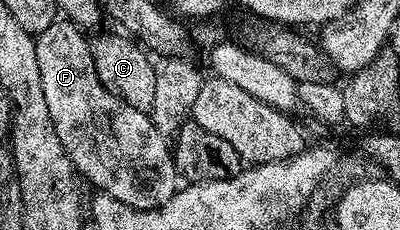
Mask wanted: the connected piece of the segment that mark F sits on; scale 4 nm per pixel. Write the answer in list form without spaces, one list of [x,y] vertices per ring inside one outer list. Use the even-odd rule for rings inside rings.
[[[60,17],[50,25],[50,29],[35,36],[40,84],[46,97],[46,109],[50,109],[50,121],[54,121],[54,133],[58,133],[58,141],[62,141],[62,149],[66,149],[72,166],[85,180],[88,178],[96,186],[97,192],[122,201],[122,205],[143,211],[166,205],[166,201],[170,201],[178,189],[176,160],[170,150],[169,140],[158,133],[145,112],[134,109],[134,105],[126,105],[126,101],[110,93],[106,85],[98,81],[92,44],[89,36],[84,35],[87,34],[75,23]]]

